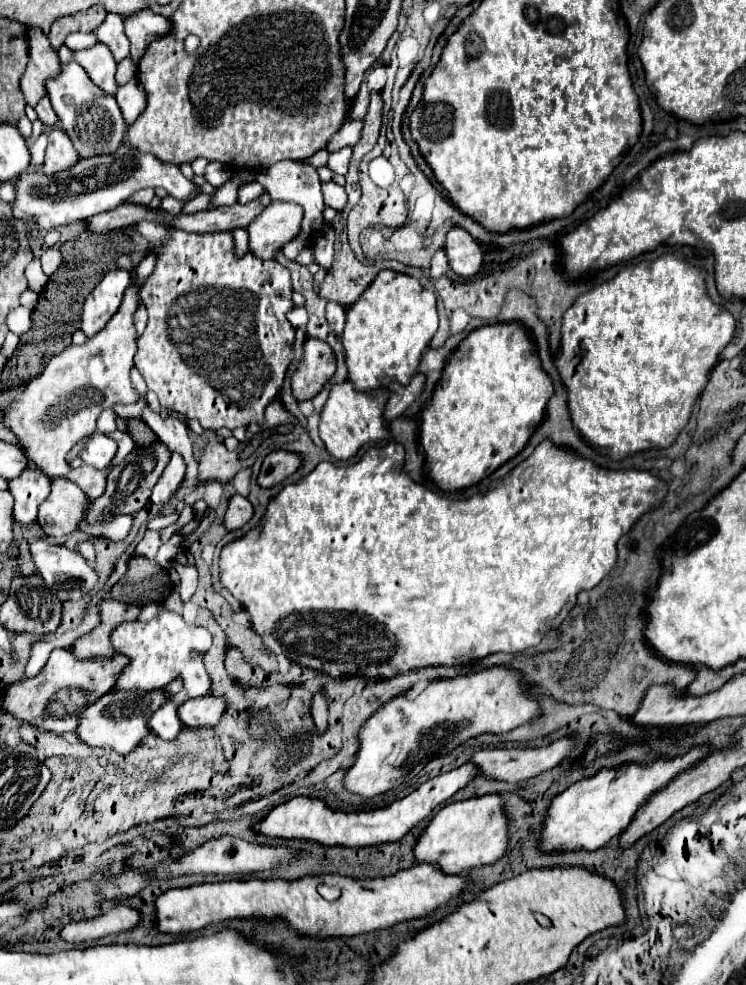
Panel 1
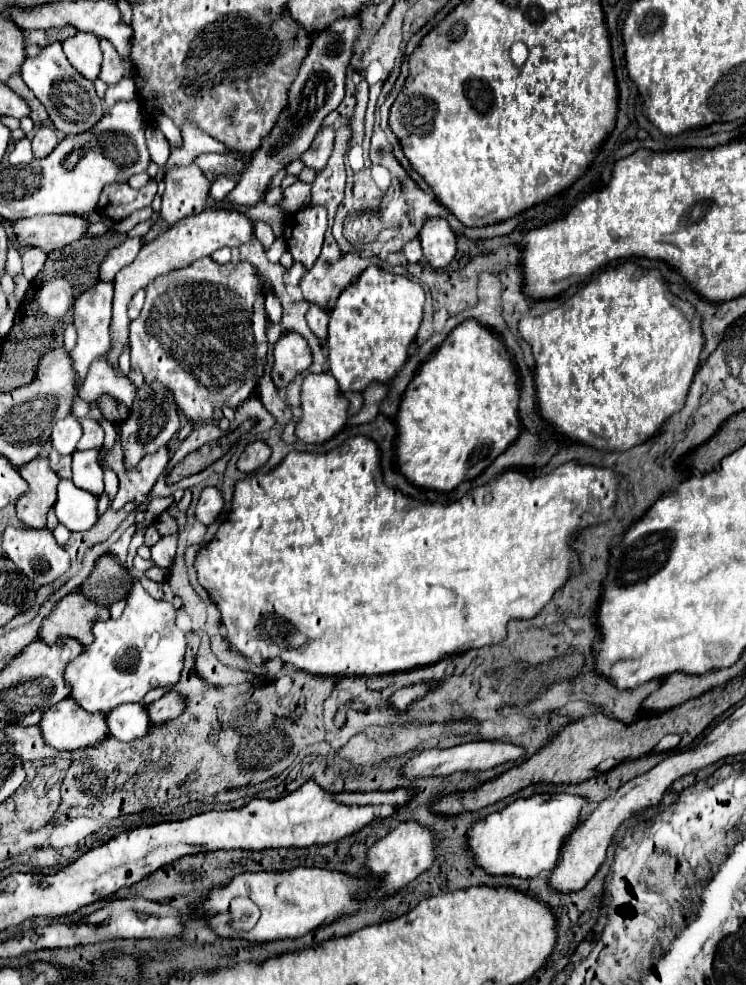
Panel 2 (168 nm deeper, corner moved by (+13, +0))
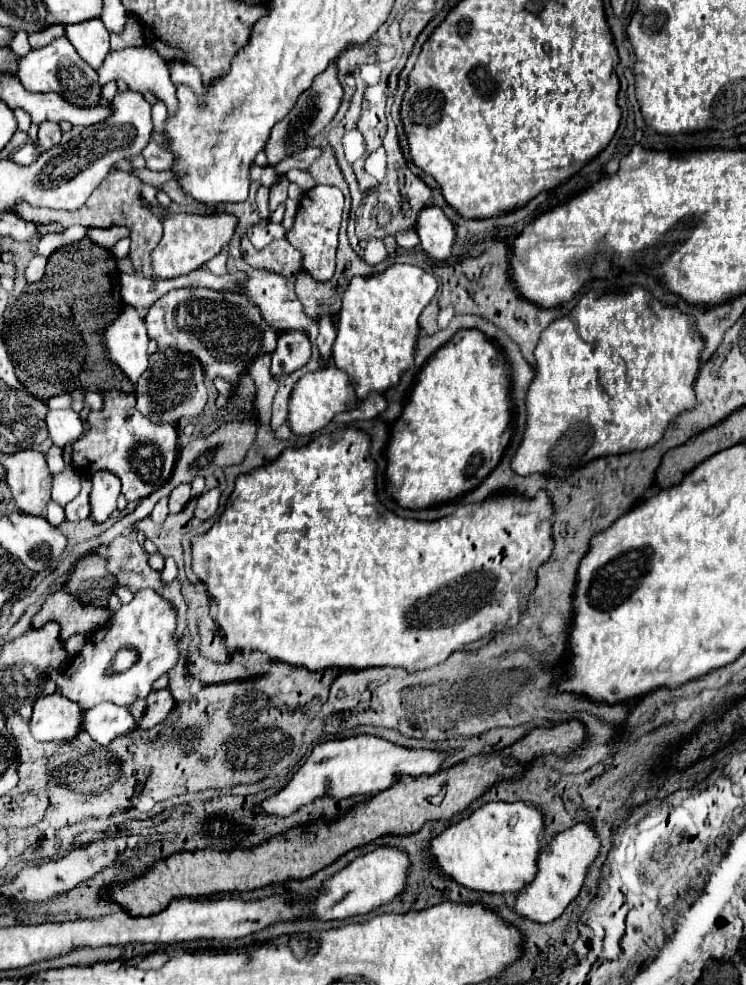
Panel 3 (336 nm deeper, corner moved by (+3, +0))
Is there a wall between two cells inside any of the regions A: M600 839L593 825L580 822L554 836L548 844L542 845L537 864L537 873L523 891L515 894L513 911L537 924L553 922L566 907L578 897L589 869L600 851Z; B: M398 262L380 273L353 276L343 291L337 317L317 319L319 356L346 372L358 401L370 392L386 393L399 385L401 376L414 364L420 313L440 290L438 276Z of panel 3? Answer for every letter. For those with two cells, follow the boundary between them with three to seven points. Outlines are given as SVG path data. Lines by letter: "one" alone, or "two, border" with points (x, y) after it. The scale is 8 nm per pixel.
A: one
B: two, border (335, 319), (334, 327), (336, 333), (330, 348), (330, 358), (332, 361)

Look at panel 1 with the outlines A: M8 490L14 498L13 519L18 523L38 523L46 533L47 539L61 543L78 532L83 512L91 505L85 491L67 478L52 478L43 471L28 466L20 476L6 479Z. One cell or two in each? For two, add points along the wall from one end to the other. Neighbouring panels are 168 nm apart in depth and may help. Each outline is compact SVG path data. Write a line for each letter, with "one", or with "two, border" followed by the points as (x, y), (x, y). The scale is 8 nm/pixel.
A: two, border (52, 479), (50, 481), (50, 491), (37, 509), (36, 521)

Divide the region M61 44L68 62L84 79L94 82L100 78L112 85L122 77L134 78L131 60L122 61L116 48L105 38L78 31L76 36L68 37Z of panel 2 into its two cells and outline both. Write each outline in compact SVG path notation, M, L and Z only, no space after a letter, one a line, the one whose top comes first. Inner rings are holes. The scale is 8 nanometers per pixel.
M78 31L76 36L68 37L61 44L68 62L84 79L94 82L99 78L103 61L99 36Z
M105 38L99 39L99 46L103 55L99 78L103 82L112 85L120 82L122 77L134 78L131 60L122 61L116 48Z

